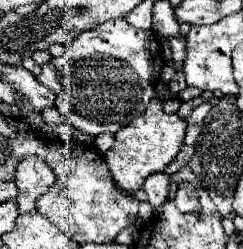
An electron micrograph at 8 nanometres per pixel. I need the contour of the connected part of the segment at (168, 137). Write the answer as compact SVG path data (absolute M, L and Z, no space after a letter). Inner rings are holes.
M165 61L165 65L162 68L161 80L165 87L164 97L153 97L149 107L145 109L143 115L139 115L135 121L131 121L131 125L123 127L119 133L115 133L115 143L111 145L111 149L105 153L105 161L107 161L107 167L117 183L117 187L133 193L137 189L143 187L145 179L151 175L151 173L157 173L157 171L163 171L179 153L179 147L183 145L183 137L185 137L185 119L181 119L177 113L171 113L167 115L163 111L163 103L169 99L169 87L170 80L175 75L175 67L173 61Z

